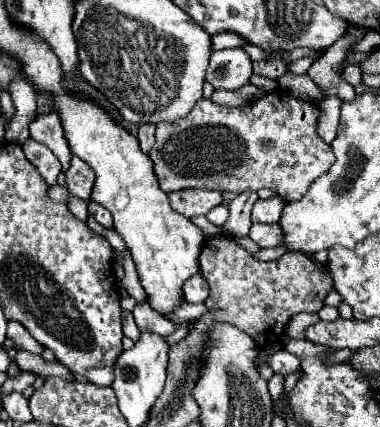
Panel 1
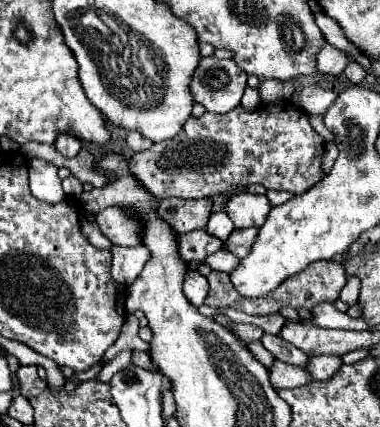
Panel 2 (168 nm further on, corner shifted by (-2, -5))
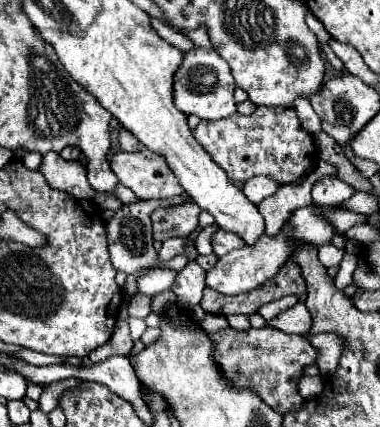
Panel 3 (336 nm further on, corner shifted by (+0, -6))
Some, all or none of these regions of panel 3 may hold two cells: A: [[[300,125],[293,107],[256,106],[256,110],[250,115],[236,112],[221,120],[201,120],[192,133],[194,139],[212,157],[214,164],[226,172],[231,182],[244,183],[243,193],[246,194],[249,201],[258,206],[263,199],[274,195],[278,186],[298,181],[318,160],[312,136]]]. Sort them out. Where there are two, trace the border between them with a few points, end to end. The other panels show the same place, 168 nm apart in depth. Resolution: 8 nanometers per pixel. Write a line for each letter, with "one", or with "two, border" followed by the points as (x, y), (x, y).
A: two, border (244, 183), (255, 175), (262, 175), (271, 178), (279, 185)

